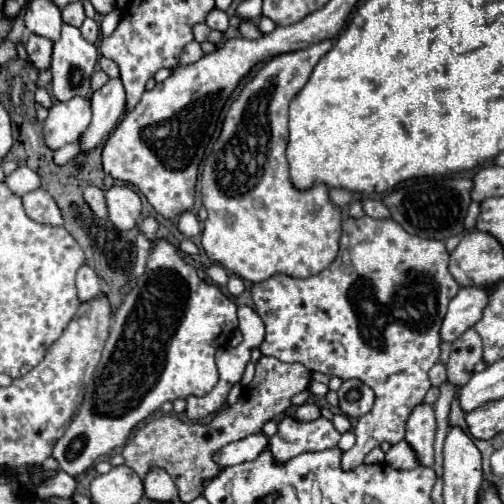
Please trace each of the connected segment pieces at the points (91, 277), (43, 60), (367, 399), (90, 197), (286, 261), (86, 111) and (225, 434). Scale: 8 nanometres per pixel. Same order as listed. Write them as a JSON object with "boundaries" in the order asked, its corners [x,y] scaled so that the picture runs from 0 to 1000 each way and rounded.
{"boundaries":[[[[175,524],[159,528],[159,536],[151,540],[151,571],[155,571],[155,591],[163,599],[167,595],[179,595],[179,591],[187,591],[187,587],[198,583],[194,548],[183,536],[183,528],[175,528]]],[[[63,67],[60,79],[56,79],[56,87],[52,87],[52,103],[56,103],[56,115],[60,115],[60,123],[63,123],[67,135],[75,135],[75,139],[99,135],[103,83],[95,75]]],[[[683,754],[671,774],[675,817],[698,829],[714,829],[730,821],[742,806],[742,778],[714,754]]],[[[175,369],[167,377],[167,397],[175,401],[175,409],[183,413],[183,421],[194,433],[210,433],[210,397],[206,397],[206,377],[194,369]]],[[[659,79],[619,87],[603,99],[552,107],[520,127],[492,159],[472,194],[448,222],[440,262],[425,282],[421,306],[401,333],[401,405],[413,417],[401,456],[401,492],[413,512],[440,524],[456,540],[496,560],[524,560],[532,548],[563,540],[583,552],[607,552],[639,540],[671,504],[675,413],[651,397],[651,373],[631,365],[607,381],[591,381],[571,349],[567,282],[571,282],[571,206],[611,163],[631,119],[659,95]]],[[[139,194],[135,202],[111,202],[87,238],[87,278],[103,298],[123,294],[163,270],[179,250],[179,194]]],[[[520,706],[508,718],[504,754],[488,766],[488,774],[480,774],[472,798],[464,806],[448,806],[433,813],[413,845],[385,841],[385,837],[361,837],[357,829],[337,825],[337,821],[306,829],[282,849],[274,849],[270,865],[246,885],[242,905],[250,921],[278,948],[286,948],[302,925],[325,929],[341,944],[345,960],[353,964],[357,992],[381,996],[385,988],[401,980],[401,968],[405,968],[401,960],[409,952],[421,952],[437,937],[437,925],[421,917],[421,897],[437,893],[440,885],[456,877],[468,877],[496,861],[516,857],[516,849],[532,833],[563,821],[579,802],[579,786],[599,778],[611,766],[611,754],[615,754],[615,734],[607,726],[591,718],[563,722],[540,706]]]]}

